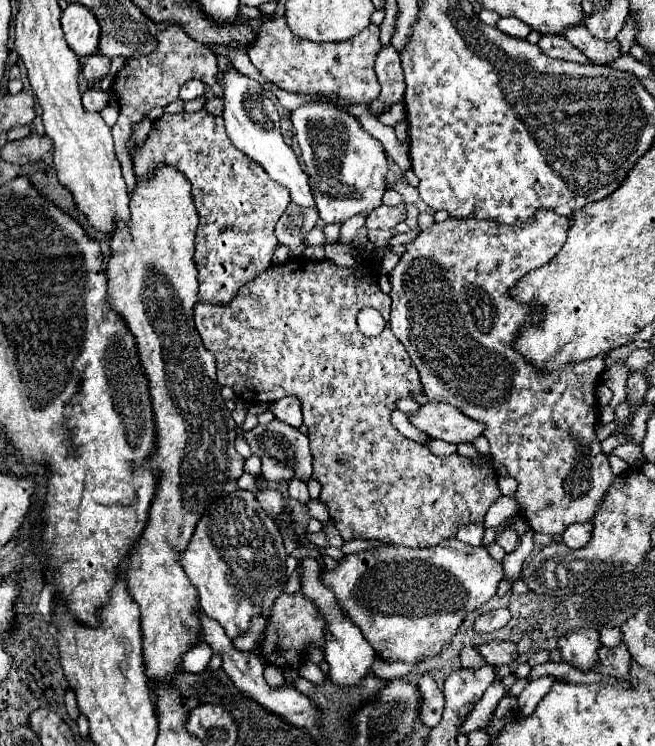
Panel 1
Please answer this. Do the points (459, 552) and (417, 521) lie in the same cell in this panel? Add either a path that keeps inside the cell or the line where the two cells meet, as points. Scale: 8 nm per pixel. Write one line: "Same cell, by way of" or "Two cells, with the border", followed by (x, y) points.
Two cells, with the border (380, 544), (405, 546), (408, 548), (427, 548), (436, 546), (436, 544), (439, 544), (440, 542), (447, 540), (448, 538), (456, 537)

